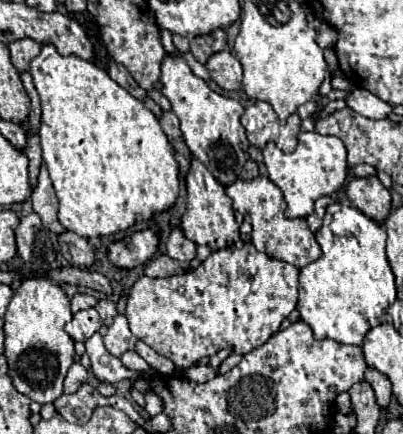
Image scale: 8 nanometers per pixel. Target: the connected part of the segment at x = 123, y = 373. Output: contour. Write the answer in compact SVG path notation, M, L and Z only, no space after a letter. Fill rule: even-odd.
M94 333L88 341L86 341L86 353L90 355L92 361L92 373L106 383L118 383L122 379L136 379L136 377L152 377L148 373L134 373L130 369L126 369L118 357L114 357L112 353L106 351L100 333Z

